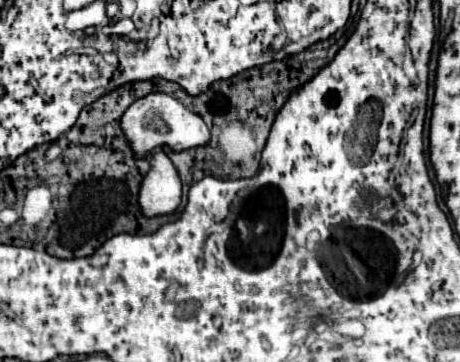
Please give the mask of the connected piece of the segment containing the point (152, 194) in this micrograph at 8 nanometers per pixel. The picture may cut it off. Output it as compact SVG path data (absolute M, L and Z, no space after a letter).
M156 151L150 157L150 165L152 167L142 179L138 195L142 215L146 217L172 215L182 201L180 175L164 151Z

